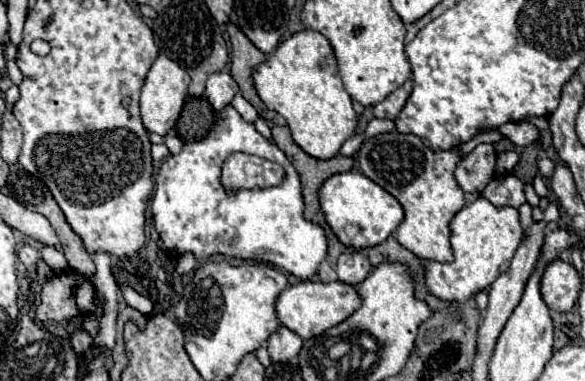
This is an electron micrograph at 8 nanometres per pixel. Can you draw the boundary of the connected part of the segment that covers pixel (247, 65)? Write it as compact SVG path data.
M229 25L229 35L231 35L231 75L237 81L243 97L259 111L259 115L267 121L275 117L273 111L265 107L265 103L259 99L255 85L253 85L253 67L265 61L265 55L241 33L237 25Z

